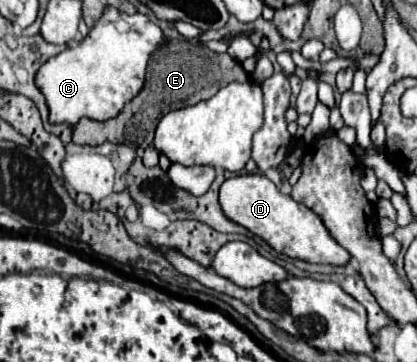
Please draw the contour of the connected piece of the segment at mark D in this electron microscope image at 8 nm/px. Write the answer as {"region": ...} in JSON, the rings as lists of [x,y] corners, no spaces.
{"region":[[[247,173],[223,181],[219,189],[219,205],[227,219],[249,229],[277,253],[291,259],[329,265],[345,265],[351,259],[351,255],[329,235],[323,221],[311,209],[297,203],[289,195],[283,195],[265,175]]]}

